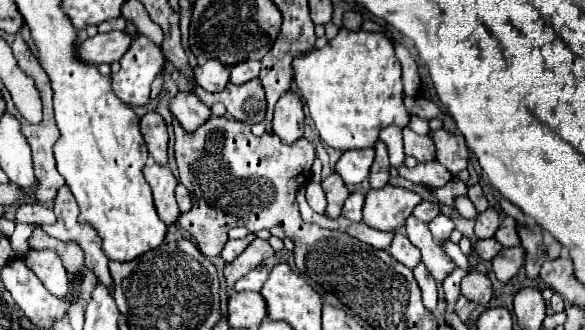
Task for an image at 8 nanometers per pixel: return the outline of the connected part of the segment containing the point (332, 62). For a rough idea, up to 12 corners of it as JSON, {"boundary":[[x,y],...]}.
{"boundary":[[345,28],[293,62],[325,144],[405,128],[383,32]]}

